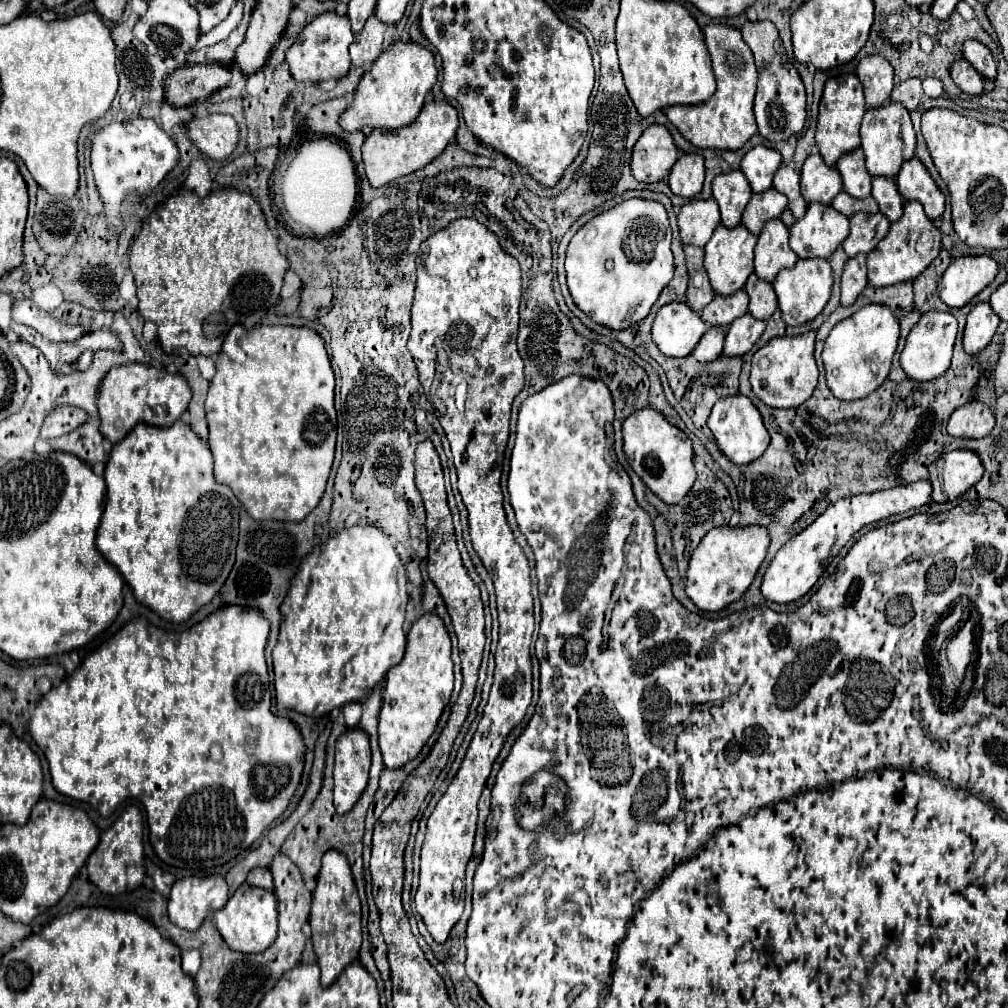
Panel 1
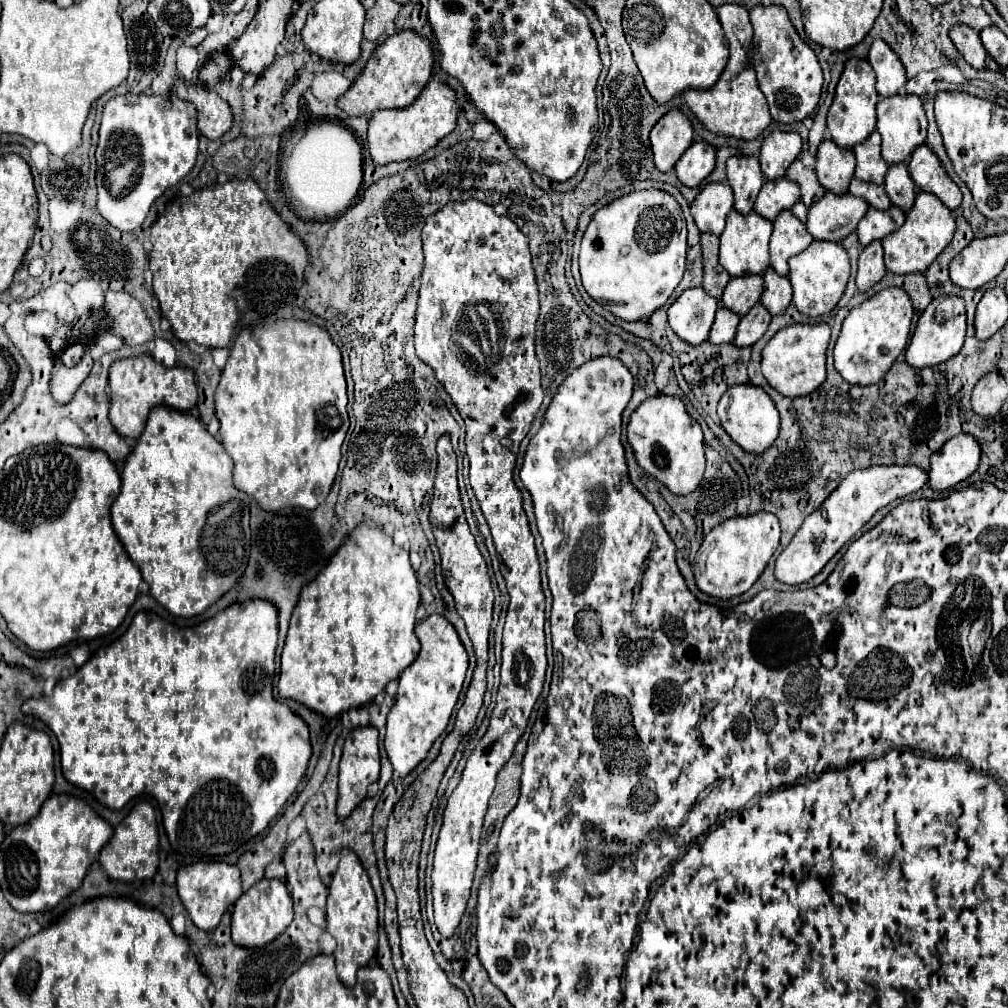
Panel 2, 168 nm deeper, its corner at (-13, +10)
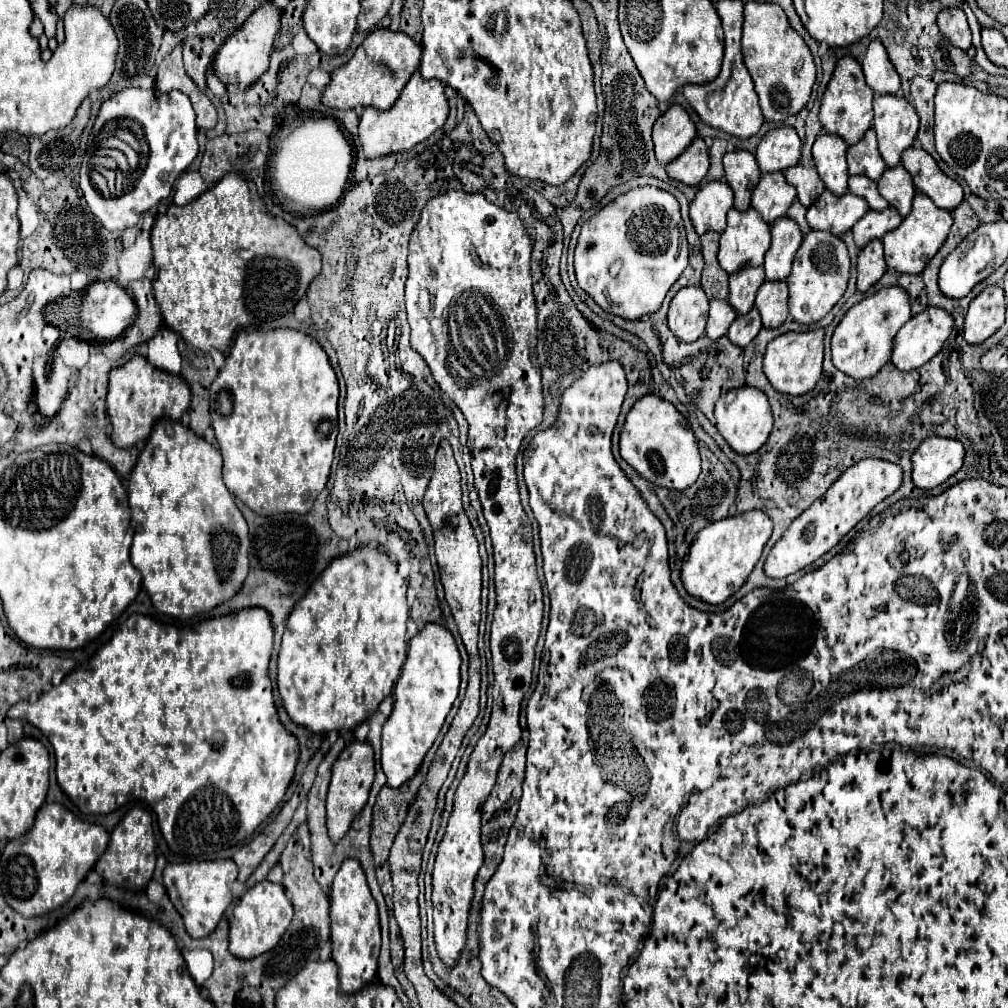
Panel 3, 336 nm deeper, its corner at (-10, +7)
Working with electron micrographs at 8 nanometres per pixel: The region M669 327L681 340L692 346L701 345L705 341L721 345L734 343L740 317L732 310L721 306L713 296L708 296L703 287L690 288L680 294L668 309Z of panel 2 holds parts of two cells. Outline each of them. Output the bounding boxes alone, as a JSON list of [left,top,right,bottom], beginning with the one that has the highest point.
[[668,287,720,345],[708,306,740,345]]

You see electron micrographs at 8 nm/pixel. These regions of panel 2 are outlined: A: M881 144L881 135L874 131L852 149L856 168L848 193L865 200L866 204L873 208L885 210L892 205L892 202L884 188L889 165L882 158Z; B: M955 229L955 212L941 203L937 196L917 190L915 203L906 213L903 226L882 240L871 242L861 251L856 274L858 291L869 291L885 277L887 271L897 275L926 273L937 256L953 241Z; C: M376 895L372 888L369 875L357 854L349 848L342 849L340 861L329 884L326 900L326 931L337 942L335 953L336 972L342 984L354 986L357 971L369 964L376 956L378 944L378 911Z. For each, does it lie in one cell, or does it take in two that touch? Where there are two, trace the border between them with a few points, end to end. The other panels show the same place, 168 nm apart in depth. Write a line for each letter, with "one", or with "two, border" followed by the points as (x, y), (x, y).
A: two, border (854, 178), (869, 181), (883, 185)
B: two, border (880, 240), (883, 250), (883, 263), (887, 270)
C: one

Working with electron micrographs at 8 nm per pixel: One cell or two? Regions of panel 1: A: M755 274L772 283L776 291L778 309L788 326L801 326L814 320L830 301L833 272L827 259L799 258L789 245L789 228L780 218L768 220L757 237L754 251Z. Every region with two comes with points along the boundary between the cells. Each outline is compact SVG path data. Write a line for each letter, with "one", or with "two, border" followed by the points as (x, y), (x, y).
A: two, border (799, 259), (791, 266), (784, 267), (770, 282)

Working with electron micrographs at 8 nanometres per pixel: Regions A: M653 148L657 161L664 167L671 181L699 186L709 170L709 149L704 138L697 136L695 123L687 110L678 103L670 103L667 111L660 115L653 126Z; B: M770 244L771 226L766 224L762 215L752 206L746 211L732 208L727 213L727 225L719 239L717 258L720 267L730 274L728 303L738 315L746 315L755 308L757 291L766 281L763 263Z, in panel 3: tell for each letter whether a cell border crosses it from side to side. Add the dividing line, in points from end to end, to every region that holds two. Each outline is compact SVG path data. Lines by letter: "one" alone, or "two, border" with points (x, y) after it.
A: two, border (697, 136), (678, 156), (664, 167)
B: two, border (762, 266), (745, 266), (730, 274)

